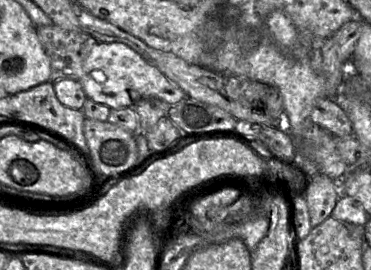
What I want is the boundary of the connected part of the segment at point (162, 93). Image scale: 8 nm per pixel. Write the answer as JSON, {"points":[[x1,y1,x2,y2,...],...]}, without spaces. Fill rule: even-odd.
{"points":[[96,42,87,55,79,79,87,96,110,109,133,107,146,98,158,98,173,106,187,98,186,93,130,47,119,42]]}

